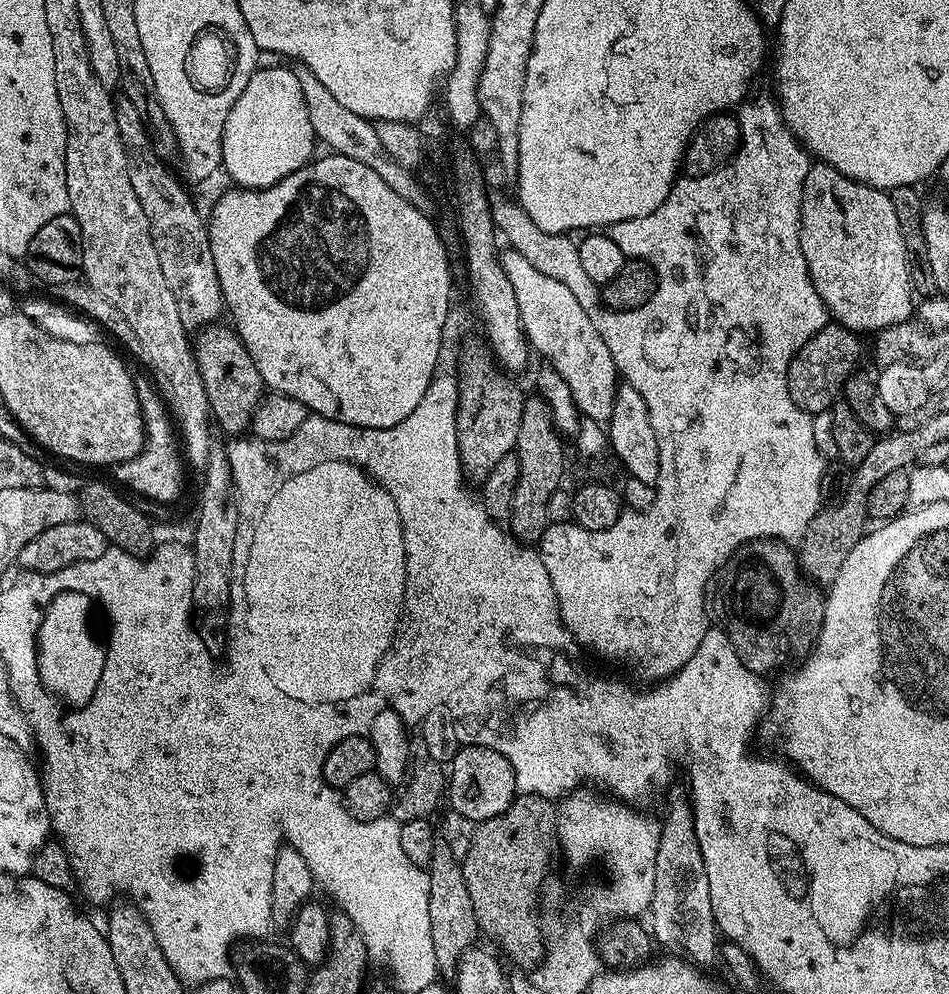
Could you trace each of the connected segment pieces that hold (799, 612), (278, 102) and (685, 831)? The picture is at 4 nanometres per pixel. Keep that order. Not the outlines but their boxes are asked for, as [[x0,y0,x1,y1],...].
[[706,540,825,674],[222,67,318,188],[646,804,718,966]]

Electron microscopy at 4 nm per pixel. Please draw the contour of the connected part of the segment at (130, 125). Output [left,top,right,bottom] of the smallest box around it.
[115,98,226,330]

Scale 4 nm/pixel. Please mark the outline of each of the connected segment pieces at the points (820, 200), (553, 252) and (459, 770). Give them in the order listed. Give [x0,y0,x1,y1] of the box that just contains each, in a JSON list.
[[800,163,914,334],[488,186,608,327],[446,744,518,822]]

